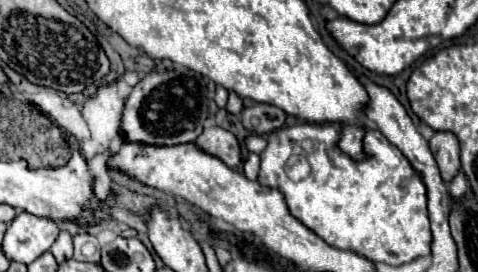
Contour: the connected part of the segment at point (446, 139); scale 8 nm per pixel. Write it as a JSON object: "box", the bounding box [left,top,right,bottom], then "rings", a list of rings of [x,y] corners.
{"box":[430,132,460,182],"rings":[[[434,132],[430,138],[430,150],[436,158],[444,182],[450,182],[460,170],[460,146],[452,132]]]}

